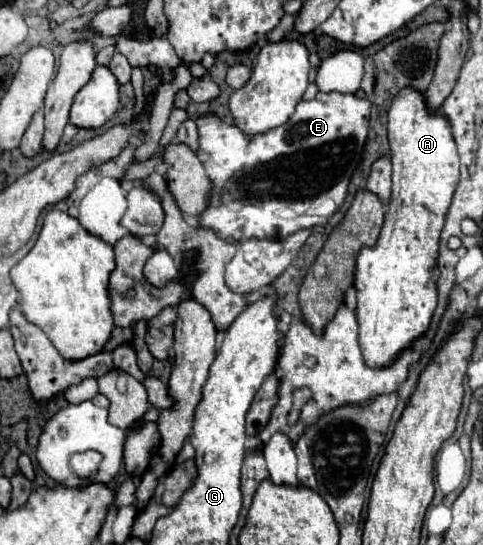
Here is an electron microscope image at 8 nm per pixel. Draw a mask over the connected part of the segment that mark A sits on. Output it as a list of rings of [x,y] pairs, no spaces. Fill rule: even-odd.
[[[405,88],[405,90],[399,92],[399,96],[393,100],[393,104],[391,104],[391,108],[389,108],[389,146],[391,146],[391,162],[393,162],[393,194],[391,194],[391,200],[389,200],[389,206],[387,206],[385,224],[383,224],[383,228],[381,228],[381,234],[379,234],[377,244],[375,244],[373,248],[363,248],[363,250],[361,250],[361,254],[359,254],[359,258],[357,258],[357,272],[355,272],[359,346],[361,346],[365,364],[371,366],[371,368],[389,368],[389,366],[401,356],[403,350],[411,348],[413,342],[429,330],[429,324],[431,324],[431,318],[433,318],[433,312],[435,312],[435,306],[437,306],[437,288],[435,288],[435,282],[437,282],[439,272],[437,272],[437,268],[435,268],[435,262],[437,262],[439,234],[441,234],[441,228],[443,228],[443,222],[445,222],[445,214],[447,214],[447,210],[449,210],[449,206],[451,206],[455,186],[457,186],[457,182],[459,182],[459,154],[457,154],[455,140],[453,140],[453,136],[451,136],[449,122],[447,122],[447,118],[443,116],[443,112],[431,112],[431,110],[425,106],[423,94]]]

